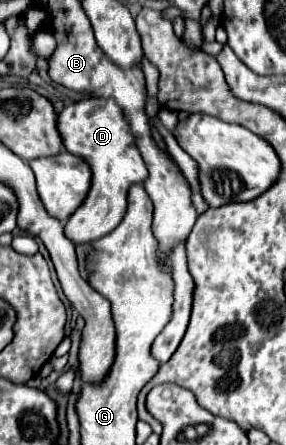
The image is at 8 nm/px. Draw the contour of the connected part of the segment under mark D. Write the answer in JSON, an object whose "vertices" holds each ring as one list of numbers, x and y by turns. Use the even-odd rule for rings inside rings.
{"vertices":[[85,98,67,106,59,114,59,132,63,136,65,150,85,158,93,170,91,190,81,210,77,210,65,226,69,240,89,244,109,234,121,222,127,210,127,190,133,184,143,184,149,172,135,144,135,136,131,134,131,128,123,116,123,110,113,102,113,98]]}

